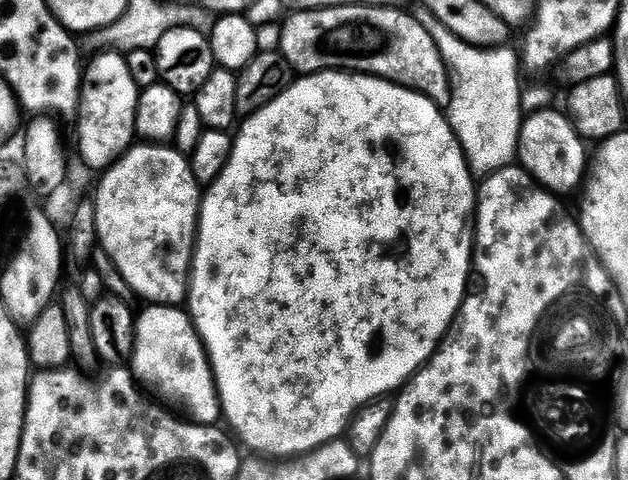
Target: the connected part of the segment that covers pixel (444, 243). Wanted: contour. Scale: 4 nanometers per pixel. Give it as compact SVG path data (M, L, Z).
M322 70L318 74L305 74L297 77L292 85L288 86L278 95L266 108L262 108L257 114L247 115L239 123L234 134L232 143L232 155L226 164L226 168L214 180L212 185L207 187L200 203L200 220L196 236L196 252L192 255L192 269L188 283L188 297L186 299L186 310L192 322L196 325L196 331L200 339L204 341L204 348L208 351L208 361L212 363L212 375L216 378L216 390L220 394L220 408L223 417L228 418L230 425L236 429L235 437L241 443L249 446L249 451L260 456L271 456L276 460L287 460L293 456L308 454L324 446L327 442L335 442L347 431L349 422L356 417L362 407L383 399L384 394L399 391L407 383L413 374L419 372L433 354L436 353L444 335L452 327L452 321L460 312L460 306L464 302L464 295L470 290L470 275L473 273L472 248L474 245L474 215L478 201L478 186L474 181L473 173L468 169L468 162L464 156L460 142L452 131L447 120L445 111L424 94L416 90L407 90L404 86L397 86L394 82L387 82L384 78L373 78L371 74L357 74L342 70Z

